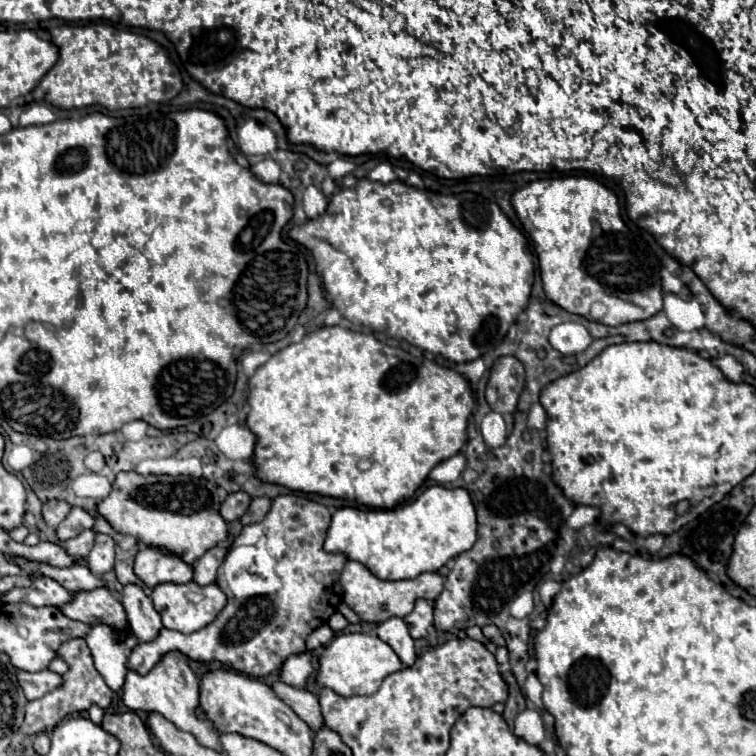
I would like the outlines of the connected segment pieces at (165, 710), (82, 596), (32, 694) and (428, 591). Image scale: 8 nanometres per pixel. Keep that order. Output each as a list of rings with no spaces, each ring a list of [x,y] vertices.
[[[168,652],[160,658],[160,662],[150,670],[150,674],[140,676],[136,672],[128,672],[126,684],[124,684],[124,704],[130,710],[144,710],[144,712],[160,712],[166,720],[170,720],[178,730],[190,732],[202,746],[214,748],[216,752],[224,752],[218,742],[218,732],[214,732],[214,726],[206,716],[196,716],[196,710],[200,706],[200,684],[194,672],[188,666],[188,658],[180,652]]]
[[[98,588],[92,592],[76,592],[74,600],[60,606],[60,610],[68,618],[82,620],[90,626],[110,624],[110,628],[118,628],[118,632],[122,632],[122,628],[128,628],[126,610],[108,588]]]
[[[42,670],[42,672],[18,672],[18,686],[24,690],[24,696],[28,700],[34,698],[42,698],[44,694],[48,694],[50,690],[54,690],[56,686],[62,684],[60,674],[54,674],[50,670]]]
[[[346,562],[342,576],[340,576],[340,584],[342,584],[342,602],[354,610],[358,614],[358,618],[362,622],[374,622],[380,624],[382,620],[388,618],[404,618],[406,614],[412,612],[414,602],[418,598],[424,600],[436,600],[438,594],[444,588],[444,578],[436,572],[424,572],[418,578],[412,580],[398,580],[398,582],[384,582],[378,580],[374,574],[370,574],[370,570],[366,566],[362,566],[360,562]]]

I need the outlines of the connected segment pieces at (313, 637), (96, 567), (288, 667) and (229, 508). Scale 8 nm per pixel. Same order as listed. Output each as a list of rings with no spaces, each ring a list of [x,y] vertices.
[[[322,624],[320,628],[316,628],[308,638],[306,638],[306,646],[308,650],[314,650],[314,648],[320,648],[320,646],[326,646],[330,640],[334,638],[334,632],[328,624]]]
[[[98,534],[94,548],[86,560],[86,566],[90,568],[92,574],[102,576],[114,568],[114,554],[116,554],[114,540],[106,534]]]
[[[302,654],[302,656],[290,656],[282,670],[280,670],[280,676],[282,676],[282,682],[290,684],[290,686],[296,686],[296,688],[304,688],[306,684],[306,678],[314,672],[312,664],[310,664],[310,654]]]
[[[234,492],[234,494],[228,494],[228,498],[222,502],[220,506],[220,516],[226,520],[226,522],[234,522],[238,520],[250,506],[250,496],[244,494],[244,492]]]

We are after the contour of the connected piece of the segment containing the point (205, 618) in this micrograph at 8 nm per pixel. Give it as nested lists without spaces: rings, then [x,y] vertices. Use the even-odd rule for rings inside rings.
[[[186,582],[186,584],[160,584],[160,586],[156,586],[152,590],[152,596],[150,598],[154,602],[156,612],[162,618],[162,624],[168,630],[178,630],[182,634],[190,634],[190,632],[196,632],[196,630],[204,628],[226,606],[226,596],[224,596],[224,592],[216,584],[208,584],[208,586],[200,586],[196,582]]]

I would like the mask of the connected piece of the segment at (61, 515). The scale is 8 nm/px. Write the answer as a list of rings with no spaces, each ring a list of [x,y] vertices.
[[[50,500],[42,506],[42,518],[50,528],[56,528],[66,518],[68,512],[70,512],[70,506],[62,500]]]

